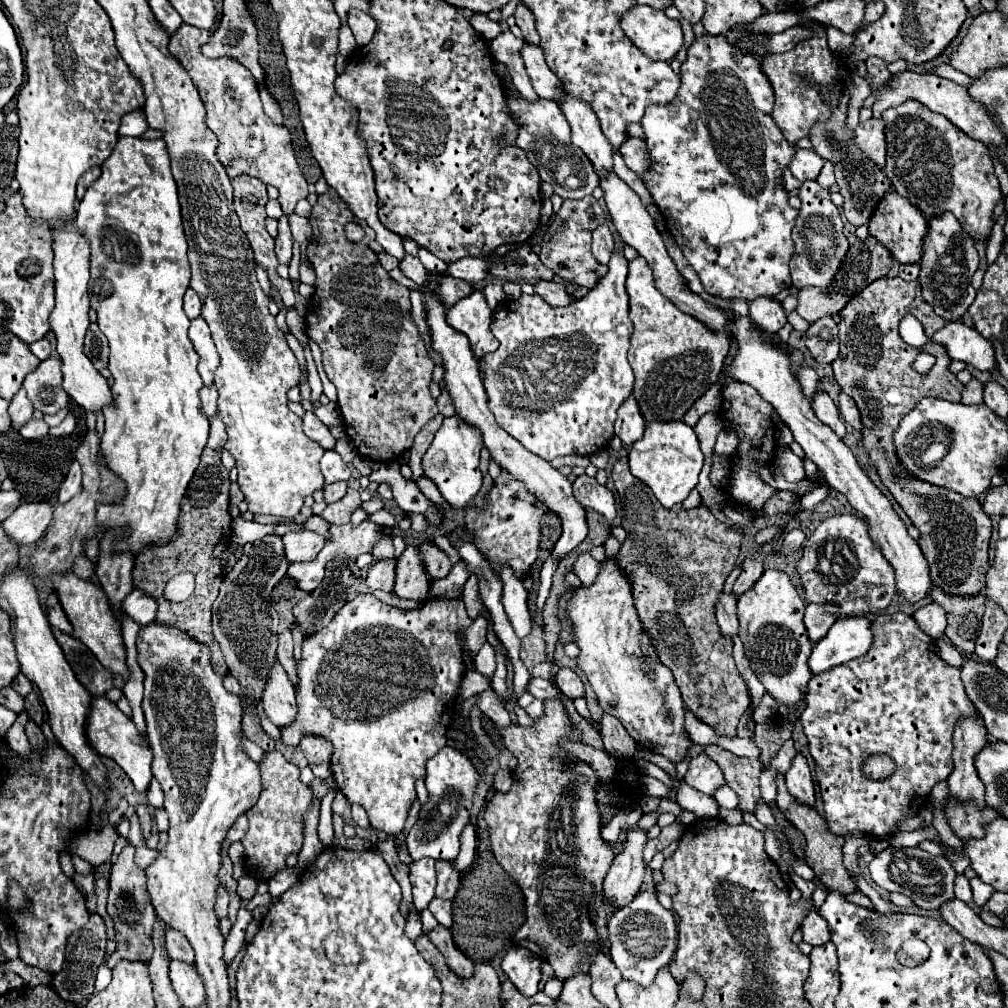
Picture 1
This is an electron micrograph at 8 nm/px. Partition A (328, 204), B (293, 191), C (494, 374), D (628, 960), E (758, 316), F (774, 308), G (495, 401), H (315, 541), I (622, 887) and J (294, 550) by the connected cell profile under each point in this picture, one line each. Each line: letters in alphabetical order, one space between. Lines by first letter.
A
B
C G
D
E F
H J
I

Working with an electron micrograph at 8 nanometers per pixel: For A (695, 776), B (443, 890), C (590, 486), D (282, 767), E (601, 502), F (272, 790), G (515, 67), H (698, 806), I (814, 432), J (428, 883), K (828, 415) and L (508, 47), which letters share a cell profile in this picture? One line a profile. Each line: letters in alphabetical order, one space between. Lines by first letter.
A
B
C E
D F
G L
H
I
J
K

